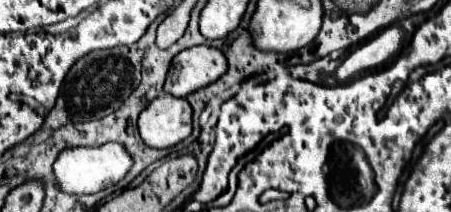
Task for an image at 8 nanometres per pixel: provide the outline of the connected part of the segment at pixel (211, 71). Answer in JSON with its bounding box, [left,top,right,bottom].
[164,47,226,97]

